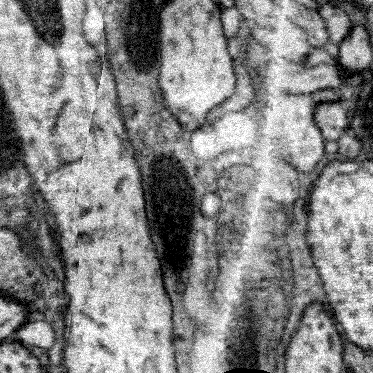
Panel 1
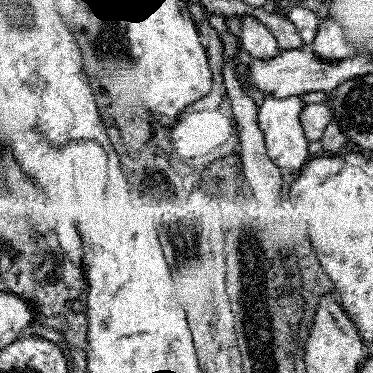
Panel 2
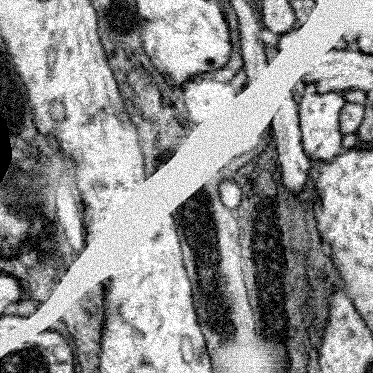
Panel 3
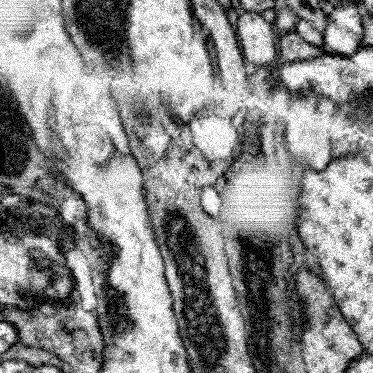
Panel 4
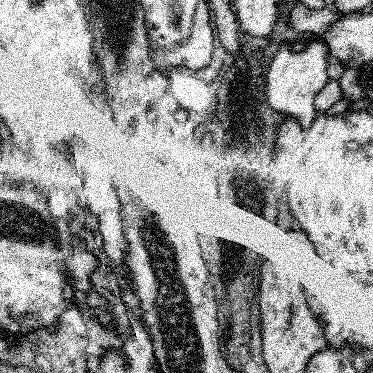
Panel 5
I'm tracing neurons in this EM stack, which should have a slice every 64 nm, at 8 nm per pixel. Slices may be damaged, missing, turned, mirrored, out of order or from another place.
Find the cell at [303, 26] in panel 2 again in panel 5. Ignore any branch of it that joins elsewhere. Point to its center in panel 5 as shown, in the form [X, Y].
[312, 1]

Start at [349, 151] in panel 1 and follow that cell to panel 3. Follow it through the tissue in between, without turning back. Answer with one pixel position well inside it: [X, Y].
[371, 128]

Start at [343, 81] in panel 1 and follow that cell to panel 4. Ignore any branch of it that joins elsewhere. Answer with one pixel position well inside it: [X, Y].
[371, 67]

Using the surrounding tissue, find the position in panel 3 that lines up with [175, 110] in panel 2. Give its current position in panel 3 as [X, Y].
[189, 79]

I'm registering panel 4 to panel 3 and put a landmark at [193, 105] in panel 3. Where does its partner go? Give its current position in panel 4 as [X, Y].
[201, 149]

